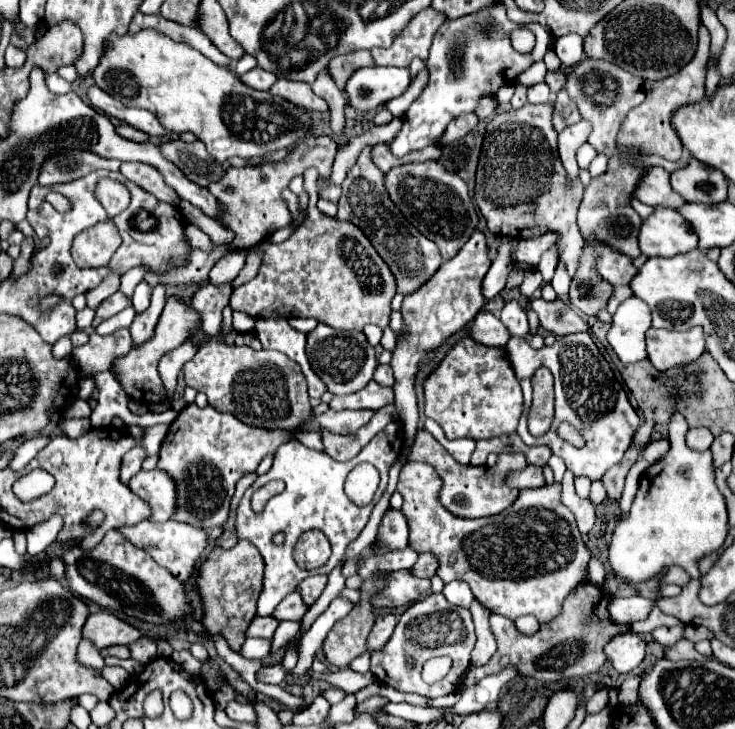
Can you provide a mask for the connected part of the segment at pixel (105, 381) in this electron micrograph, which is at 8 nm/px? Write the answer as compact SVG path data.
M97 373L93 375L97 381L97 406L92 410L90 421L92 428L110 427L111 419L115 415L119 415L127 425L157 425L157 423L171 423L177 413L173 409L161 413L161 415L153 415L153 417L137 417L129 411L127 403L129 403L129 395L125 393L125 389L119 385L119 381L115 379L113 373Z

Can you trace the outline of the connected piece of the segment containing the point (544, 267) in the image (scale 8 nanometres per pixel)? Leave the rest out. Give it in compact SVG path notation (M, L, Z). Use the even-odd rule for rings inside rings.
M557 247L549 249L543 257L541 257L541 263L539 263L539 273L543 275L543 283L551 283L553 281L553 273L555 273L555 267L557 267Z

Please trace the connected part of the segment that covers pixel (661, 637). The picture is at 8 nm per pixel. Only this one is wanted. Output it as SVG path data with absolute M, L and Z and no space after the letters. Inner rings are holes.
M675 625L675 627L659 627L653 631L653 639L659 641L663 645L663 649L673 647L675 643L679 643L683 639L683 631L685 625Z

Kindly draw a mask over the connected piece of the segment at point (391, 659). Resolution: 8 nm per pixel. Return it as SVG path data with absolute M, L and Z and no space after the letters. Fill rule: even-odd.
M433 593L433 595L413 603L401 615L401 619L395 627L395 633L389 639L389 643L385 645L385 649L371 653L371 671L377 675L377 679L381 679L381 665L383 665L387 685L391 685L397 691L419 693L423 697L433 699L433 697L447 695L459 687L459 681L469 667L469 655L471 655L473 647L475 647L475 627L473 627L473 619L471 619L469 609L451 605L443 593L437 593L437 595ZM421 643L437 643L437 645L435 647L423 647ZM437 655L451 655L453 667L451 667L447 679L441 679L439 683L429 685L421 679L421 667L427 659L437 657ZM407 657L413 657L417 661L415 669L407 669Z

